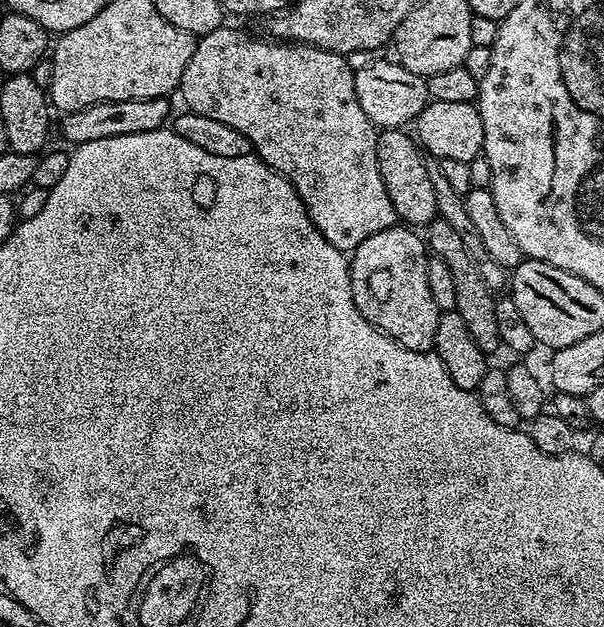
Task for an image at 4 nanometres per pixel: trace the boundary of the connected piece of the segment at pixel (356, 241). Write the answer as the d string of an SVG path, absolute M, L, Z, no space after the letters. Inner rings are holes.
M229 25L201 36L194 44L188 69L184 69L180 96L189 110L244 133L253 154L294 186L315 229L337 251L353 253L372 233L380 233L399 222L376 161L379 132L364 117L364 109L356 101L355 68L350 67L347 56L334 51L309 47L307 43L266 39L253 39Z

